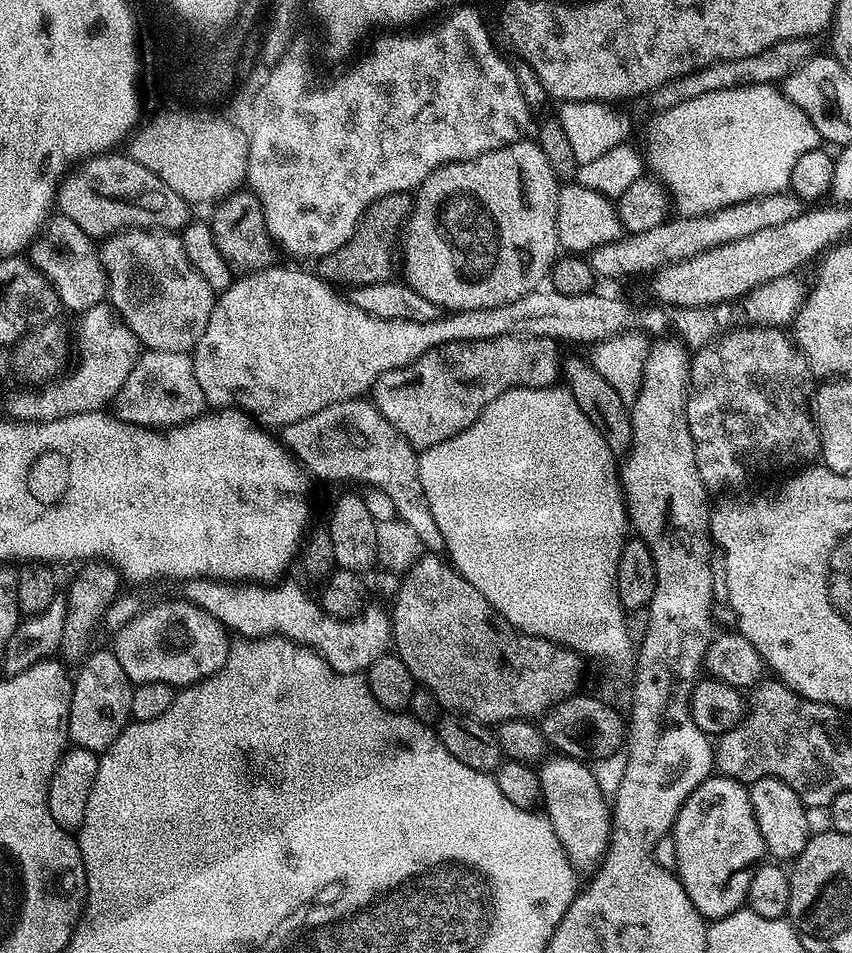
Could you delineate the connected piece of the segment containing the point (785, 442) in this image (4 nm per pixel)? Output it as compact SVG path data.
M752 326L749 332L728 332L724 337L713 339L702 348L695 349L690 360L688 370L688 429L692 435L692 441L696 444L696 461L698 470L702 474L702 482L713 493L720 492L723 488L736 488L748 480L751 472L784 472L787 468L800 470L811 465L820 455L820 435L816 429L814 419L814 377L808 359L803 352L796 347L793 337L788 336L787 331L776 326Z

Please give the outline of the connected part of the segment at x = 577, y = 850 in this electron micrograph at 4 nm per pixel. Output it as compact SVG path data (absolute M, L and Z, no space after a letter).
M563 754L545 759L538 768L543 811L554 826L554 834L558 834L558 842L568 861L580 874L591 874L599 868L612 833L609 797L608 800L604 797L599 778L588 768L591 767L585 761Z

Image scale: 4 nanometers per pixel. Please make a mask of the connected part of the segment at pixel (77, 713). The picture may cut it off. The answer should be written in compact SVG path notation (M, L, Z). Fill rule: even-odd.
M97 647L84 657L80 668L74 672L72 701L68 719L68 738L77 748L89 748L97 754L109 748L129 724L132 715L133 682L126 678L126 670L116 655L107 647ZM97 651L97 652L96 652Z

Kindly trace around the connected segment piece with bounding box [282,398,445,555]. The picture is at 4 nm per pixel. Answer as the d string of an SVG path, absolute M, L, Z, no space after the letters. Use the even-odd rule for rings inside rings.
M357 398L326 406L326 410L310 414L310 418L283 425L282 432L284 447L317 481L350 479L382 490L390 496L397 517L417 533L423 549L431 555L445 553L445 538L422 488L419 453L369 399Z

